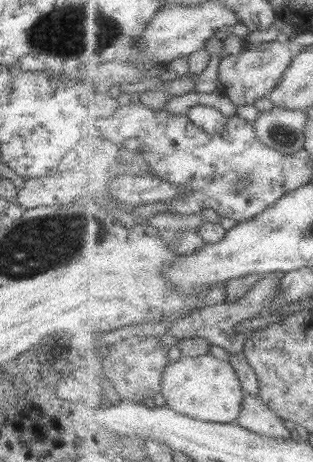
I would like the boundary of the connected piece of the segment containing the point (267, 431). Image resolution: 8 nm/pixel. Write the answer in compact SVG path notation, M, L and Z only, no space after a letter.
M248 392L244 410L238 420L238 424L254 433L262 434L262 437L271 437L272 439L292 439L292 432L286 426L286 419L282 418L272 410L261 396L254 396Z

